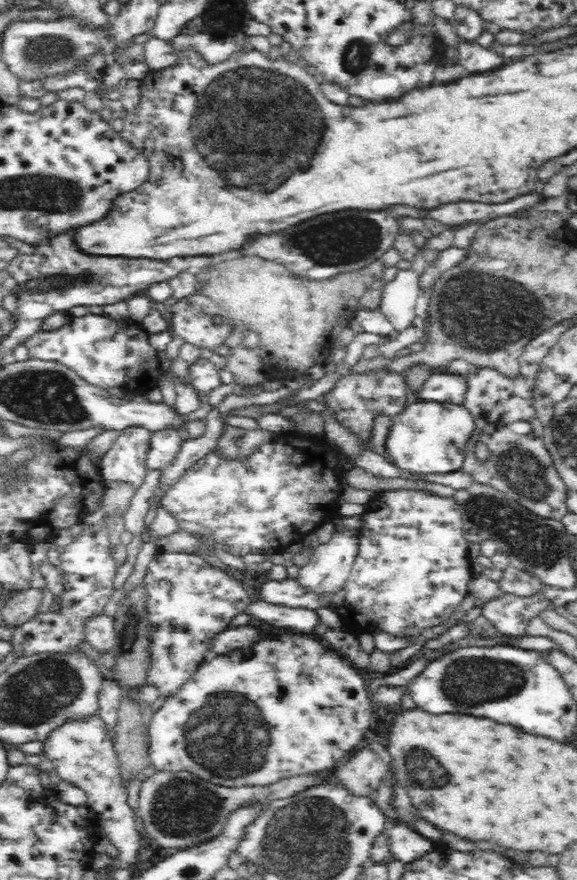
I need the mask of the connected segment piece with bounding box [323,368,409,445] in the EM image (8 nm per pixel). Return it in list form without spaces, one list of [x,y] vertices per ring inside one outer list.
[[[376,369],[364,373],[344,373],[336,382],[334,388],[323,395],[324,403],[336,413],[336,419],[342,424],[348,425],[352,432],[358,433],[360,439],[369,445],[372,438],[372,426],[376,413],[382,413],[388,417],[402,414],[406,410],[407,374],[398,374],[388,369]]]

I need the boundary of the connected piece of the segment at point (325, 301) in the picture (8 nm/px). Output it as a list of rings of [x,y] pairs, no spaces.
[[[260,255],[241,256],[238,260],[226,260],[206,266],[196,272],[196,289],[199,295],[206,296],[223,311],[231,333],[258,334],[257,355],[261,358],[267,378],[304,378],[312,366],[329,370],[327,359],[331,344],[334,344],[334,328],[338,324],[351,324],[354,312],[359,312],[358,301],[375,282],[367,267],[349,275],[335,276],[323,281],[297,276],[286,265],[268,260]]]

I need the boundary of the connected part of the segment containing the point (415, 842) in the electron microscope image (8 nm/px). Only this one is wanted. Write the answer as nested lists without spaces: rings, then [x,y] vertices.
[[[390,824],[383,830],[390,859],[409,863],[432,848],[432,840],[403,824]]]

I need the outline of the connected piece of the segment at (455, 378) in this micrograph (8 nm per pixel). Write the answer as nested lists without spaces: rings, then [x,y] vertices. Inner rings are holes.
[[[435,370],[415,393],[418,395],[417,402],[452,402],[461,405],[465,388],[464,376]]]

